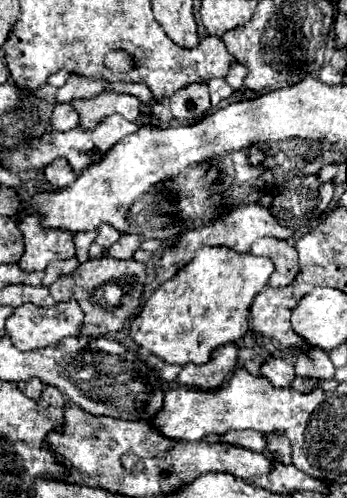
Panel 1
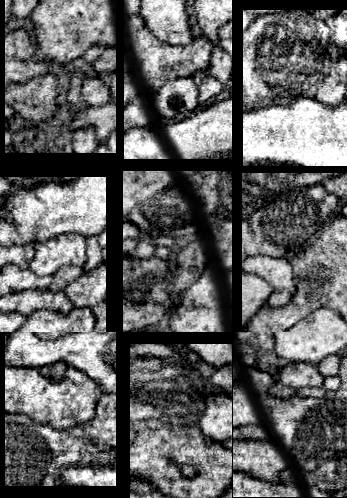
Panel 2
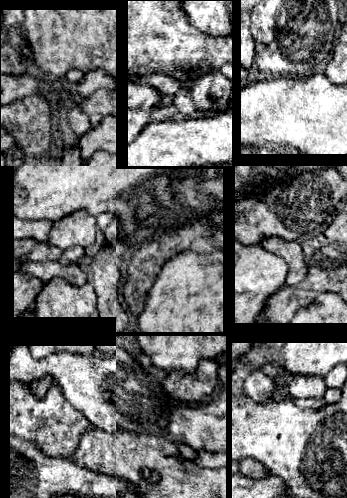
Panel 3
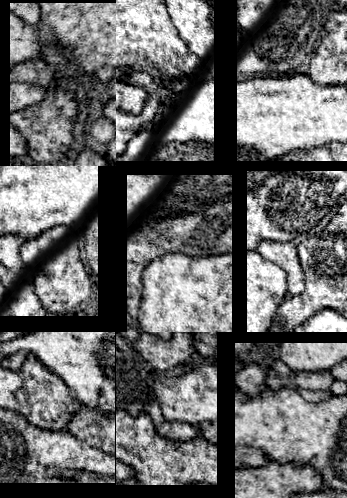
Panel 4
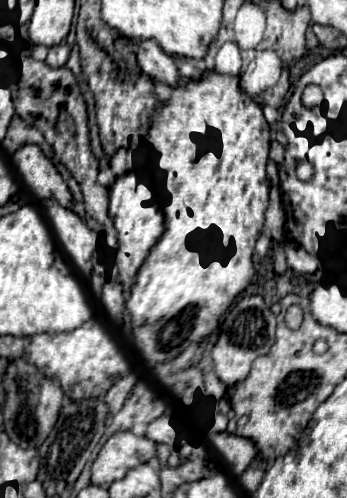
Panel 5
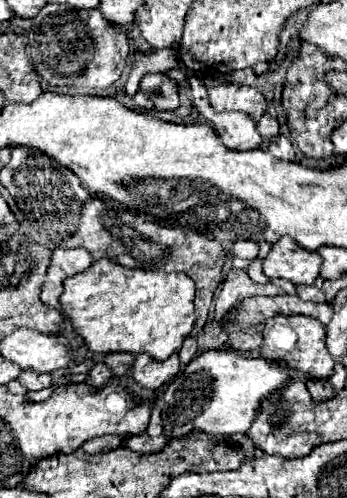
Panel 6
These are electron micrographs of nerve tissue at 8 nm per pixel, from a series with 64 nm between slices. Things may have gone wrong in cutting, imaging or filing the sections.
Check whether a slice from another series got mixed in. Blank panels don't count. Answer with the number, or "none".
5

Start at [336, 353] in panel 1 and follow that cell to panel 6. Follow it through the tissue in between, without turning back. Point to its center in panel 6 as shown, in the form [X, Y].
[1, 372]

